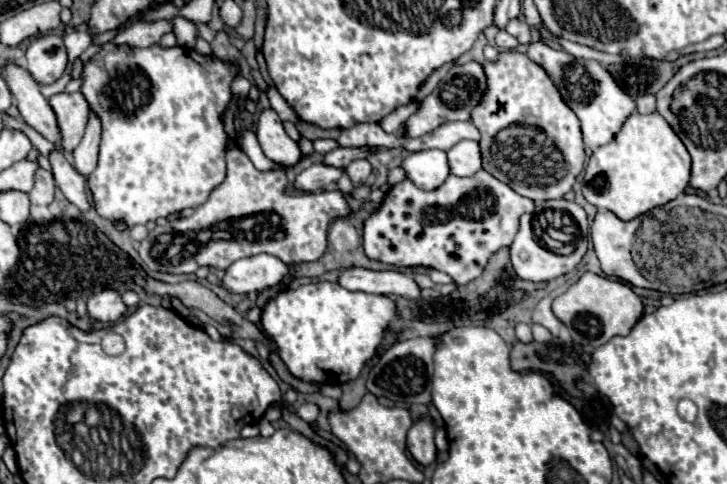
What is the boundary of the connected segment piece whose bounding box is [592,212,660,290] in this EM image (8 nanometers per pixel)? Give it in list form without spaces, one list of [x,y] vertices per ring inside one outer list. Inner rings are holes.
[[[598,212],[596,220],[592,224],[592,244],[594,244],[594,250],[598,254],[598,260],[602,264],[602,272],[606,276],[616,276],[616,278],[620,278],[620,280],[624,280],[624,282],[628,282],[632,286],[660,290],[660,287],[655,283],[651,287],[651,283],[640,274],[638,266],[632,260],[632,252],[630,252],[632,250],[632,236],[636,234],[638,226],[640,226],[640,218],[634,218],[630,222],[622,222],[612,212]]]

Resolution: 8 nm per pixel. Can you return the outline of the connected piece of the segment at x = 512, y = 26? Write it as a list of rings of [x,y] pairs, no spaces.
[[[510,20],[510,24],[506,26],[506,32],[512,34],[520,44],[530,44],[532,38],[530,38],[530,28],[524,20]]]

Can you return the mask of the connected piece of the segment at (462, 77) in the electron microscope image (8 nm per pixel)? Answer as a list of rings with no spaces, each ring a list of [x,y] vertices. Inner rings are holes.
[[[468,62],[468,64],[454,64],[448,74],[440,80],[440,84],[422,100],[416,114],[408,118],[408,136],[418,138],[424,136],[438,126],[454,120],[470,120],[472,108],[476,108],[482,102],[482,96],[486,94],[486,74],[482,64]]]

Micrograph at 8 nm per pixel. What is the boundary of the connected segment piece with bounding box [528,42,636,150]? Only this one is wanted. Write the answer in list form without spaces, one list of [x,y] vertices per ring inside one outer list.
[[[534,42],[528,46],[528,58],[542,66],[546,74],[552,78],[566,106],[572,108],[572,112],[578,116],[582,124],[584,144],[592,150],[608,144],[622,128],[624,120],[636,110],[636,102],[616,84],[612,74],[596,60],[574,58],[564,50],[554,50],[542,42]]]

